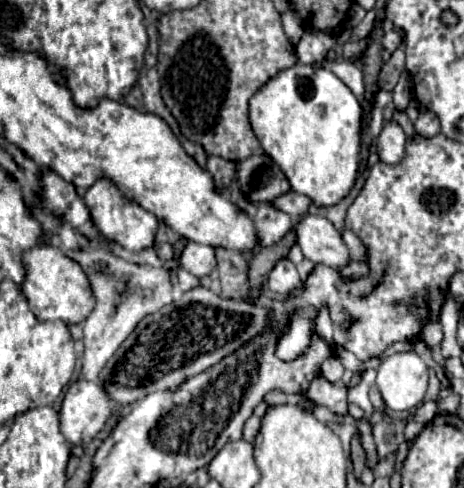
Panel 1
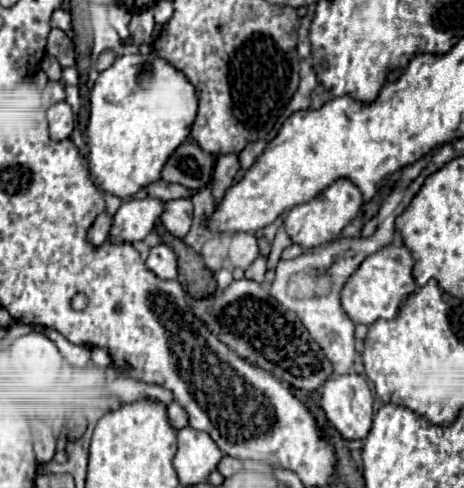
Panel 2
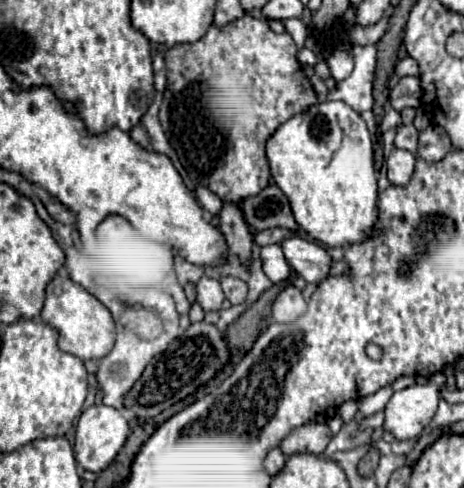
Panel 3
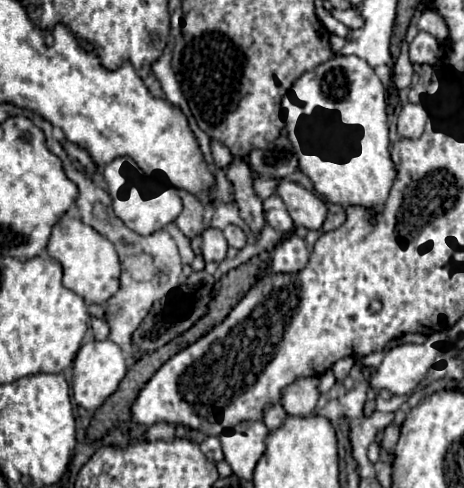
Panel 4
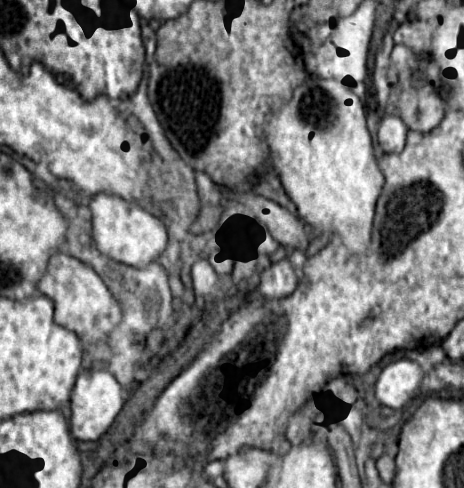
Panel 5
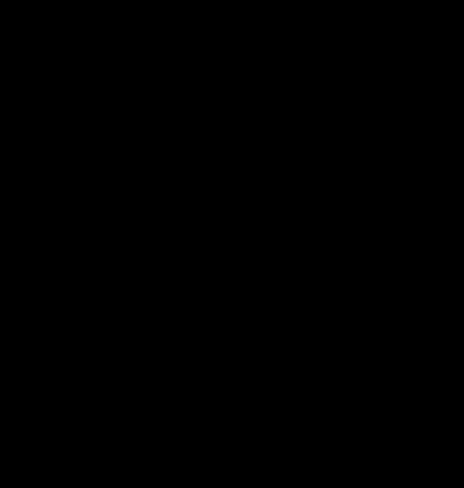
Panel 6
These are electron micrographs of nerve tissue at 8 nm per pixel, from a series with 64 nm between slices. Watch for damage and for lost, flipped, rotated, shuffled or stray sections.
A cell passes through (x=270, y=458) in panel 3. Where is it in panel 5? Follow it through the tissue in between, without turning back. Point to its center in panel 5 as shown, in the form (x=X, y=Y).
(x=279, y=445)

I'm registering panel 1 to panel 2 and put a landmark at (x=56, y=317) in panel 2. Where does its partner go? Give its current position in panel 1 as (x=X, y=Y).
(x=384, y=337)

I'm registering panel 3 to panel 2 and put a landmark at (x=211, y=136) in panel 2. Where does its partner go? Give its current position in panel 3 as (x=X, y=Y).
(x=248, y=177)

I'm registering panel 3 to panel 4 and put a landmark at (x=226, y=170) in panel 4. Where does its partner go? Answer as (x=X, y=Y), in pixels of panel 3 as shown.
(x=219, y=225)

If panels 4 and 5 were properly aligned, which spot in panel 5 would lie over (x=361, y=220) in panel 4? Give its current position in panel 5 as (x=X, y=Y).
(x=347, y=238)

